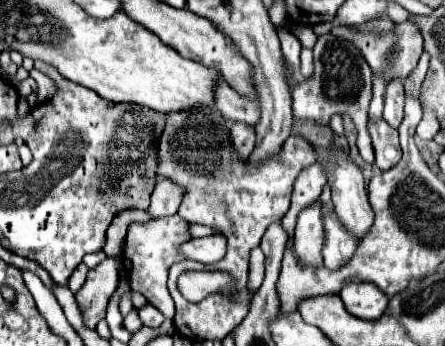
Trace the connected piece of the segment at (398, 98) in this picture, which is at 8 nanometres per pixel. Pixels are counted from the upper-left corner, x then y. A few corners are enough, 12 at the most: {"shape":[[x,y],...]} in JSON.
{"shape":[[388,80],[384,120],[398,128],[404,116],[404,82]]}

